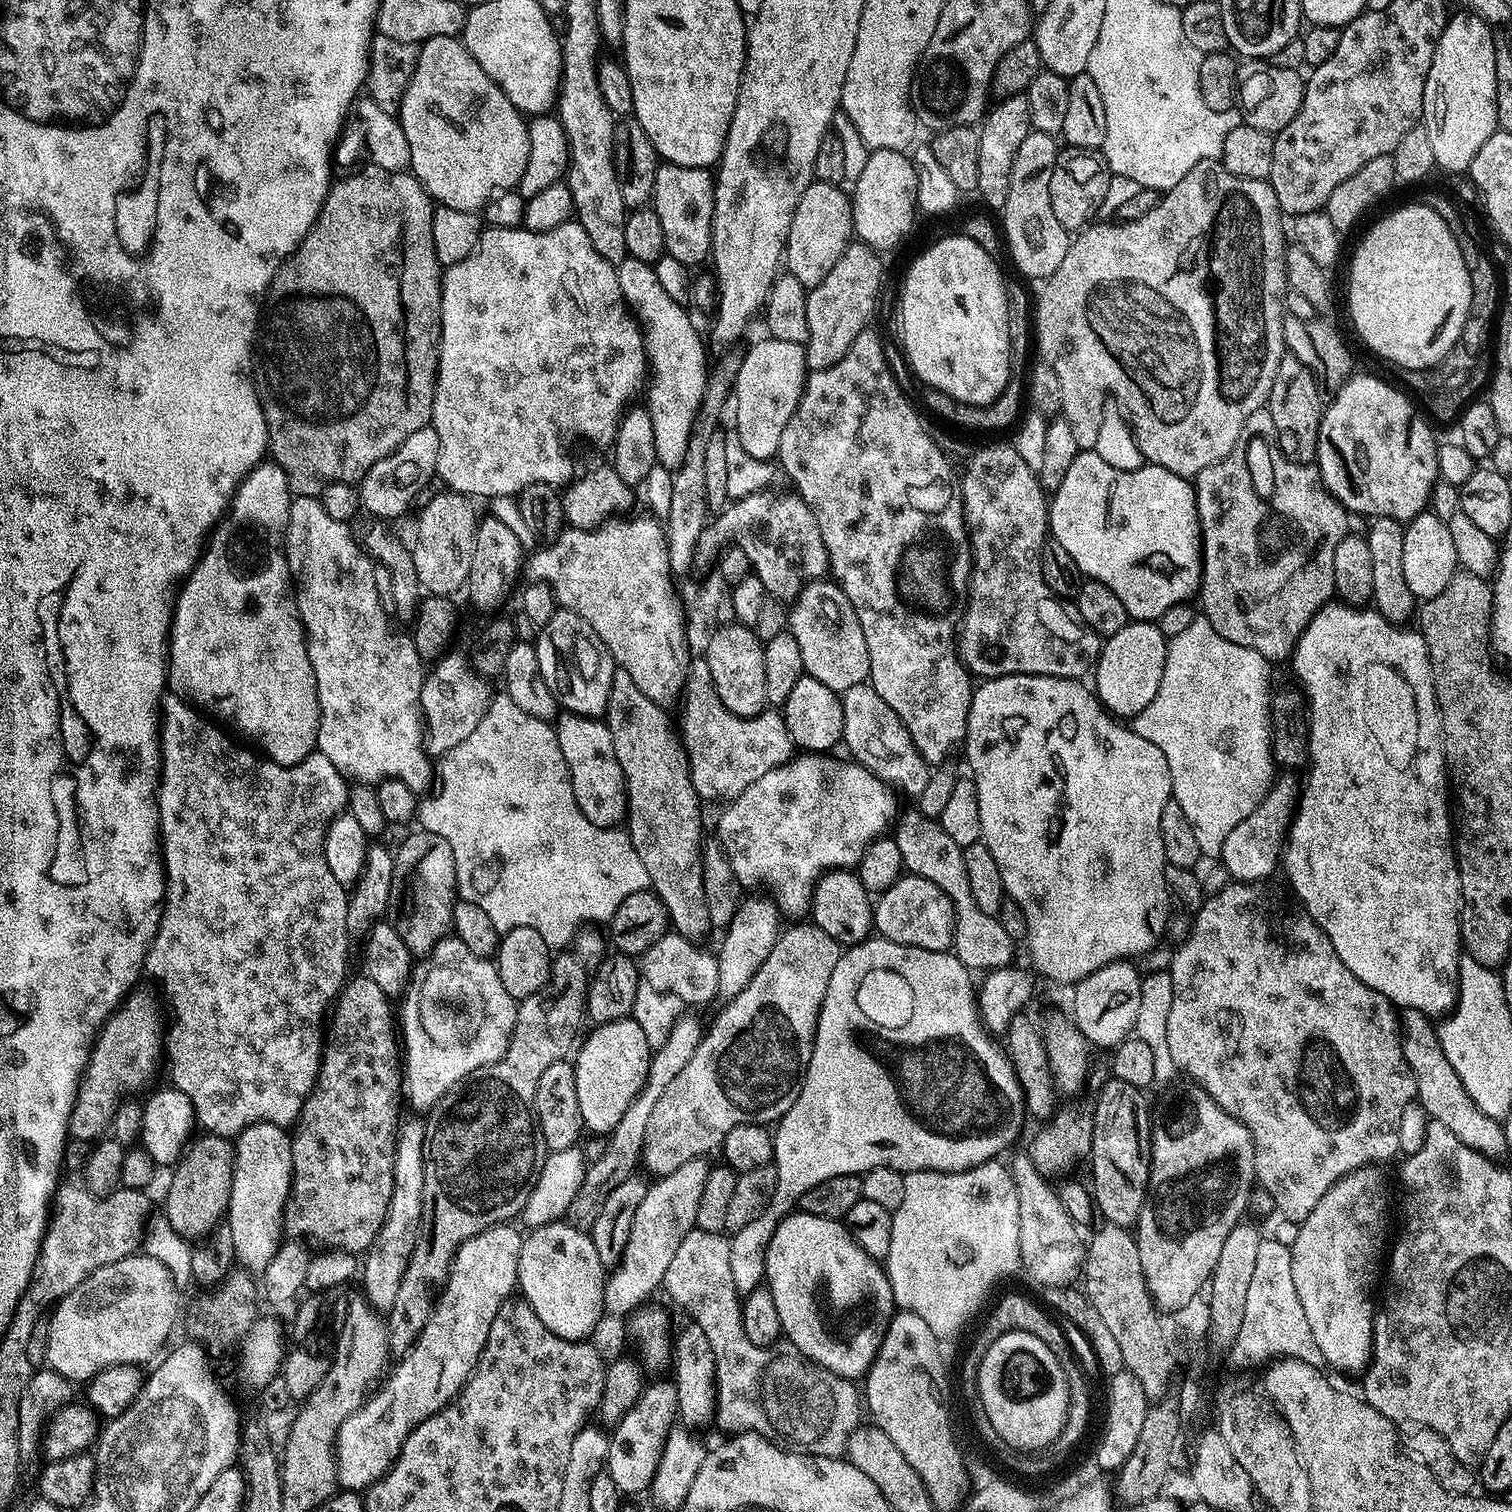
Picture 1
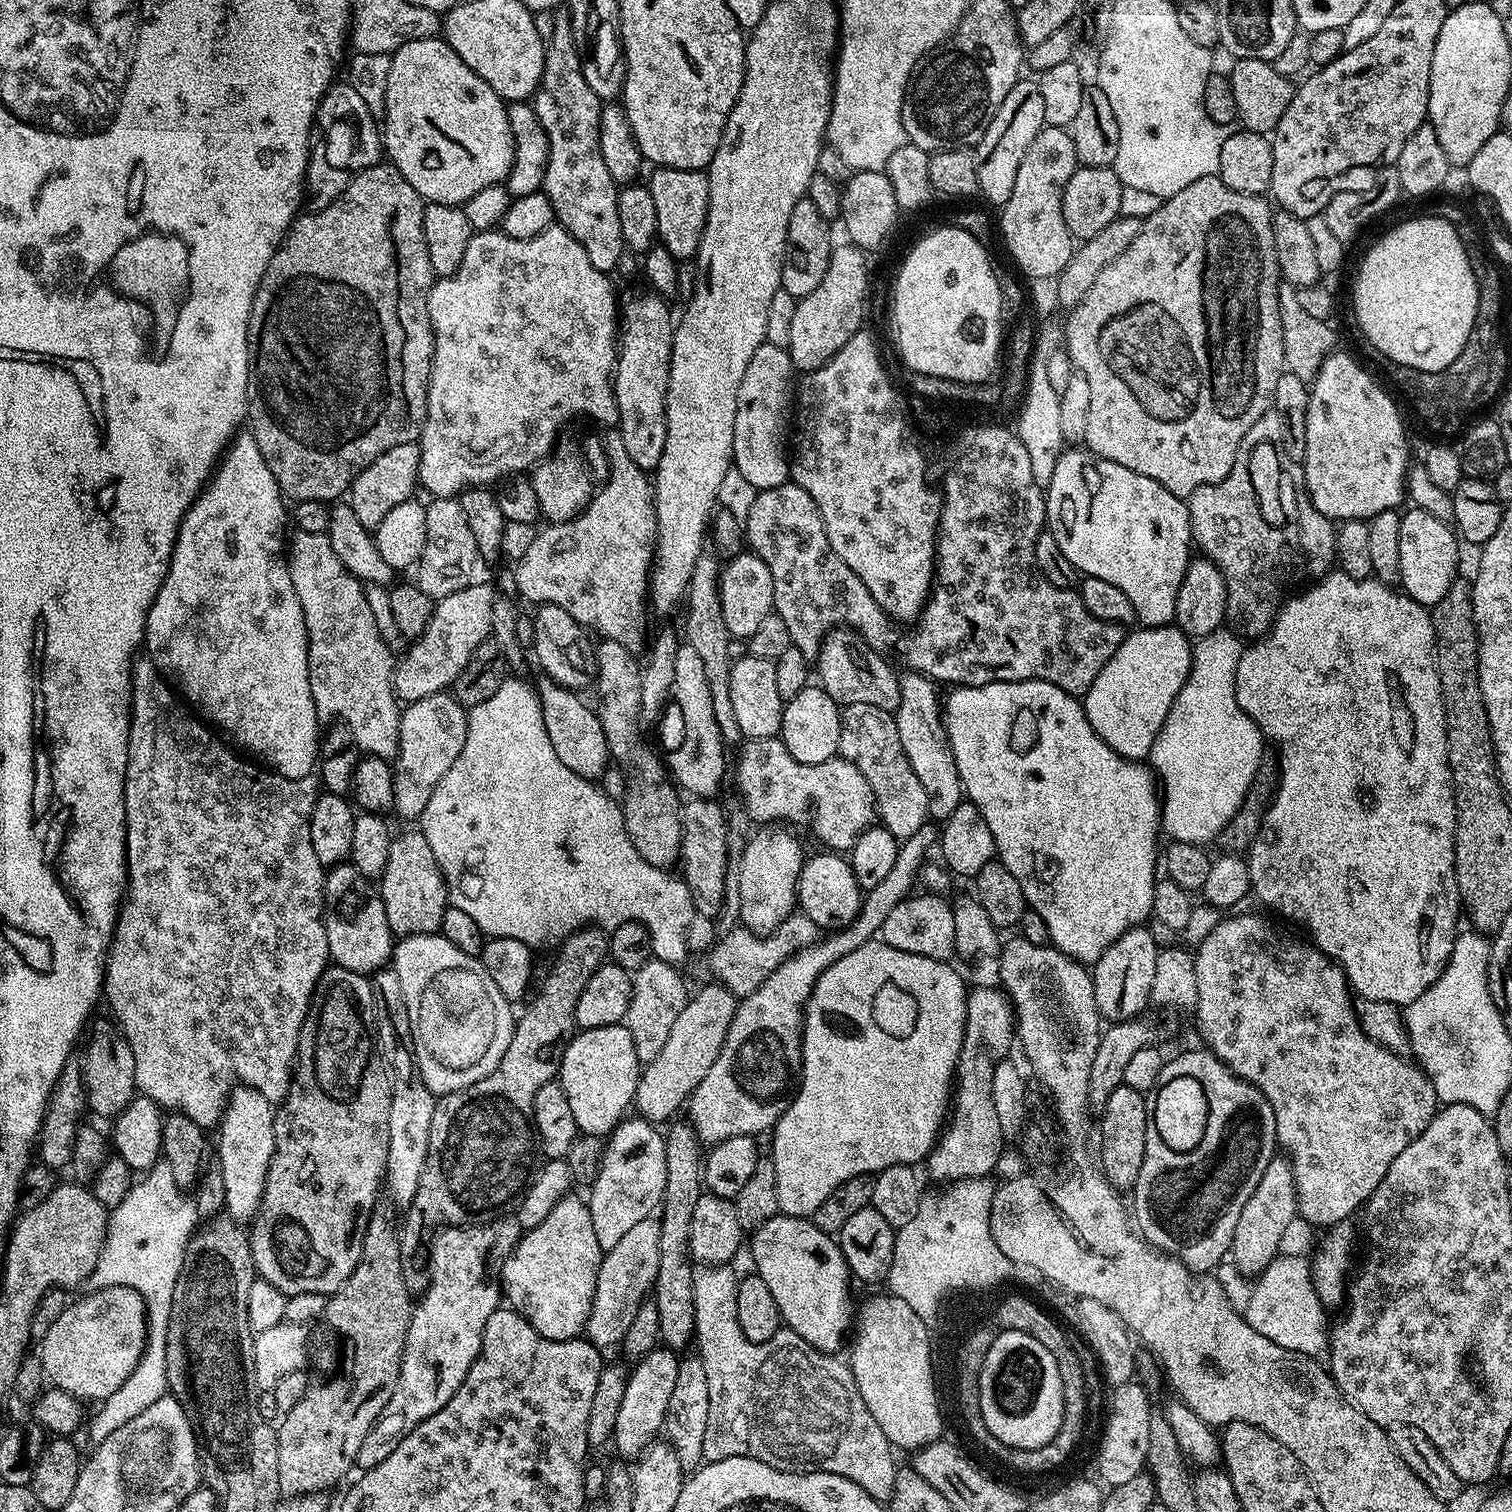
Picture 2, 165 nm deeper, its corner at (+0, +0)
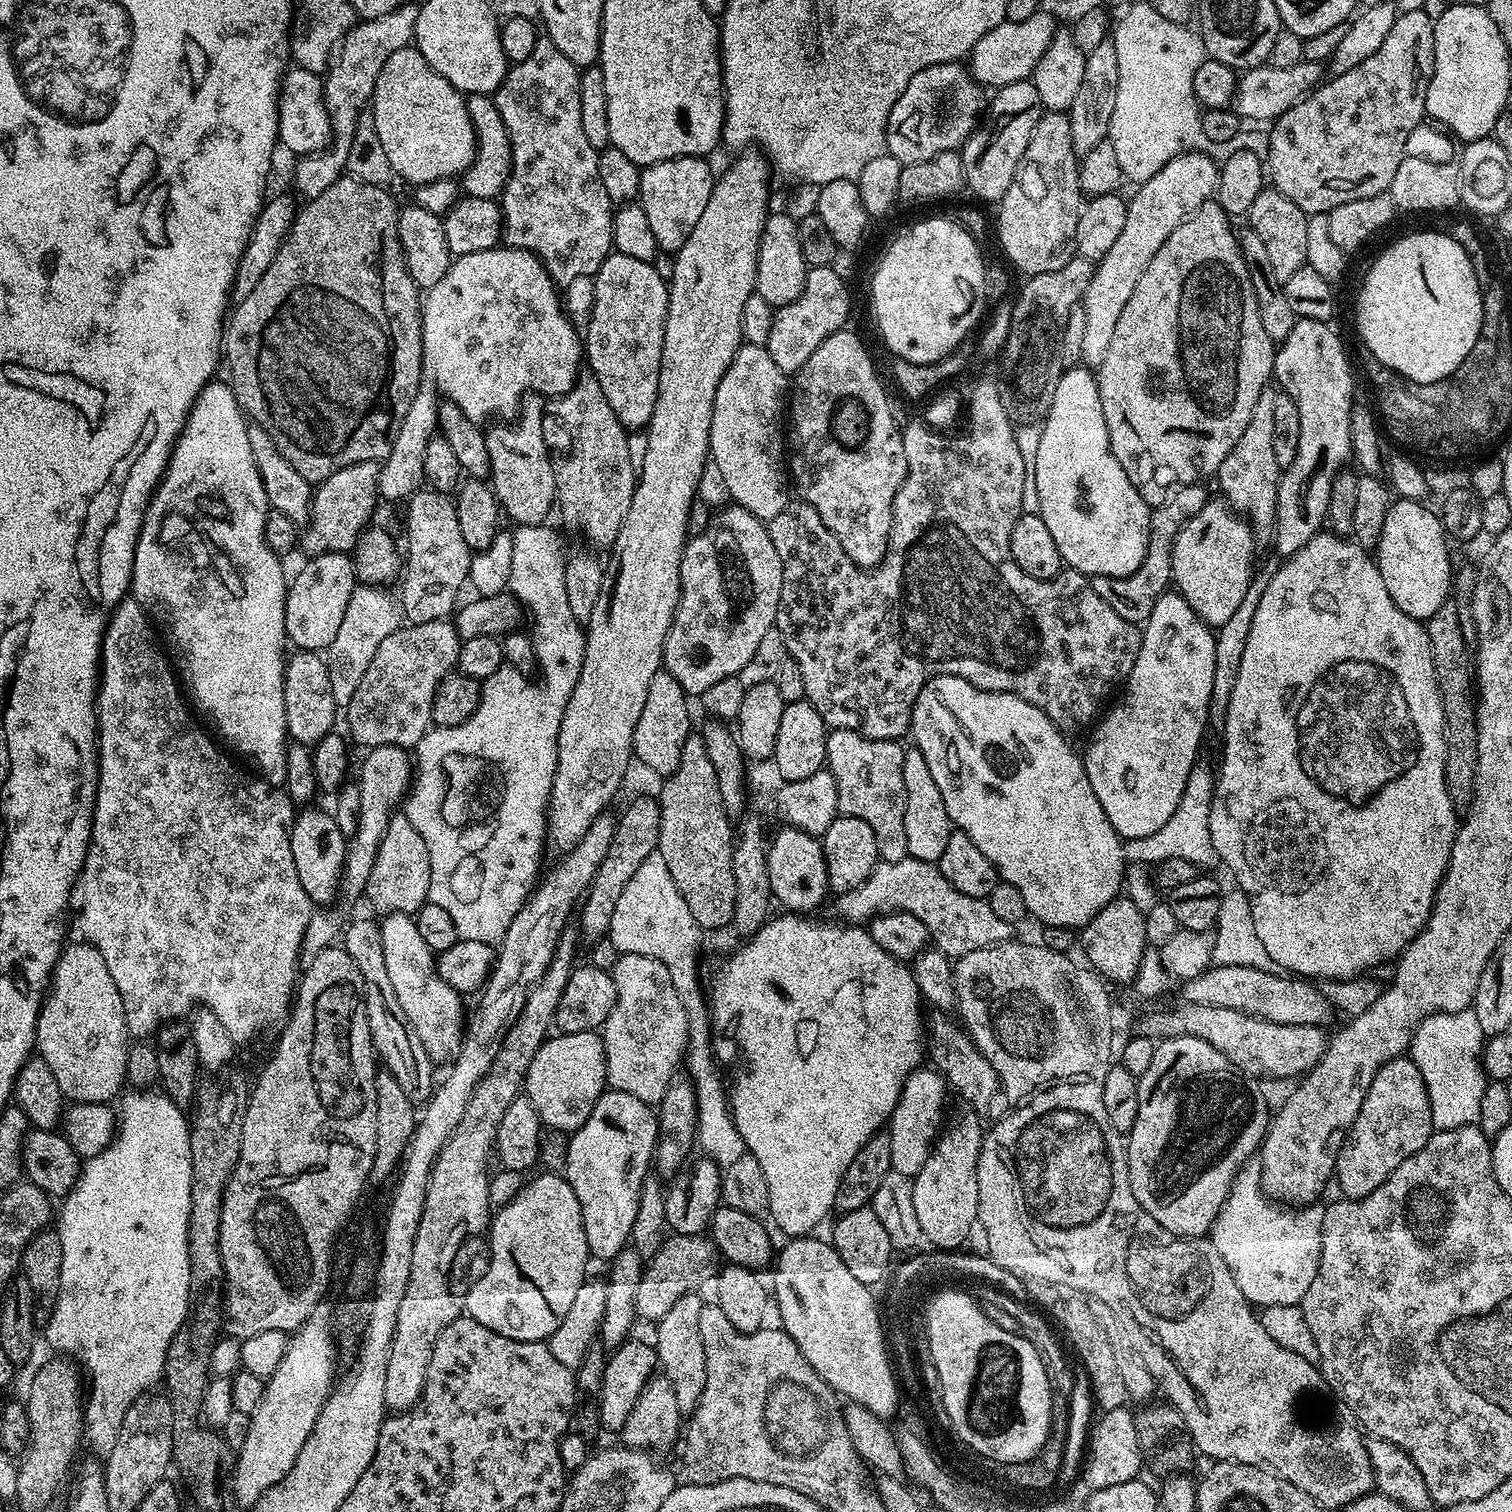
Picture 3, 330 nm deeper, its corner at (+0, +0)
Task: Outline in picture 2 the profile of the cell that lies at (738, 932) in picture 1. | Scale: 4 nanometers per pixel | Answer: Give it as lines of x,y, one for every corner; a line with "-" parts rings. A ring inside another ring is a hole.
784,826
761,827
761,832
754,833
752,840
750,836
734,864
741,906
739,923
757,936
774,931
797,907
796,880
806,856
800,853
799,842
784,828
788,829

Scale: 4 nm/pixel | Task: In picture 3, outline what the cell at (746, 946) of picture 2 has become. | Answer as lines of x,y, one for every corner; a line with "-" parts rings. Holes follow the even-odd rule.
910,855
902,862
880,860
874,866
870,878
862,882
862,886
841,892
835,899
831,901
832,908
836,911
835,919
853,926
867,925
874,917
886,912
914,914
914,918
918,918
918,922
926,926
931,943
949,958
959,958
974,950
989,948
992,944
1003,944
1014,936
1013,925
1002,922
1002,918
998,918
994,910
990,910
987,900
970,898
970,894
961,894
958,890
954,890
952,883
942,875
936,864
927,864

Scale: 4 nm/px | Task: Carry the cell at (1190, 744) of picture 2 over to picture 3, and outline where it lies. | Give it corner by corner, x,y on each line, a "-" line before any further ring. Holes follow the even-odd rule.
1197,762
1192,767
1190,778
1186,782
1186,790
1182,794
1182,802
1178,802
1178,810
1170,814
1170,820
1154,834
1146,834
1146,838
1130,840
1124,846
1124,859
1133,865
1155,866
1170,858
1184,858
1197,866
1208,864
1217,859
1216,851
1210,838
1210,806
1212,793
1216,790
1214,772

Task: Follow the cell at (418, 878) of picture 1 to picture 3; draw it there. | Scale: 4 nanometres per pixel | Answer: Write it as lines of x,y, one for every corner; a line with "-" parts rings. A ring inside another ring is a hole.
393,814
386,826
386,834
382,834
378,858
374,858
370,878
364,887
364,896
380,911
380,914
390,912
415,914
423,904
429,903
429,890
430,854
426,850
426,842
422,842
422,834
418,834
418,830
410,826
408,816

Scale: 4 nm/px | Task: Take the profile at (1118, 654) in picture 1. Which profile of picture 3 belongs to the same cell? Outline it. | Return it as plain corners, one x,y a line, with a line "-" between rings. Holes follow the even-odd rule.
1169,590
1160,596
1158,602
1154,602
1150,618
1142,625
1138,658
1123,685
1124,697
1103,713
1102,719
1095,725
1096,733
1088,749
1083,749
1086,778
1090,778
1094,798
1098,798
1102,810
1106,810
1106,818
1110,818
1110,826
1114,826
1125,842
1146,838
1146,834
1154,834
1154,830
1166,826
1170,814
1178,810
1178,802
1182,802
1186,782
1192,767
1198,762
1196,751
1204,740
1204,730
1209,727
1208,707
1211,686
1214,684
1215,642
1213,629
1204,624
1194,610
1190,610
1179,592

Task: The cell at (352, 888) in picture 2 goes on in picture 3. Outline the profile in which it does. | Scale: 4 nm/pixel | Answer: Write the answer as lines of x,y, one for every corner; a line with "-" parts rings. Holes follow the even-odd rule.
304,806
295,813
290,834
290,854
294,854
294,870
298,870
298,882
312,899
313,905
328,906
333,903
332,891
337,891
344,871
344,854
348,840
338,830
338,822
331,811
323,812
317,806

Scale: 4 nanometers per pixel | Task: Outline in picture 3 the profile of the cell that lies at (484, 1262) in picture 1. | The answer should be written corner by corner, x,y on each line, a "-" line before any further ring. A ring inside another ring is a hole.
566,927
554,950
553,960
530,990
522,1014
512,1023
498,1050
498,1058
494,1058
491,1070
481,1078
478,1086
474,1086
466,1114
462,1114
432,1167
430,1182
426,1186
422,1220
418,1222
418,1232
414,1238
414,1254
410,1258
410,1280
406,1282
406,1292
402,1294
402,1306
398,1306
398,1326
390,1346
390,1362
386,1362
384,1407
393,1413
407,1413
419,1402
434,1342
438,1334
442,1334
442,1330
450,1326
450,1322
454,1322
458,1315
458,1300
452,1297
448,1289
448,1276
444,1271
451,1266
456,1251
463,1246
464,1239
471,1232
483,1233
489,1227
488,1155
493,1155
502,1114
506,1114
508,1104
521,1095
524,1075
528,1072
530,1062
550,1035
558,1002
562,1002
562,990
566,990
566,982
577,963
576,940
577,929

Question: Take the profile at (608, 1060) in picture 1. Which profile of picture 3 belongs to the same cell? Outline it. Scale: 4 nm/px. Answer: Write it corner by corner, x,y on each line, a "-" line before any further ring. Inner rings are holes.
596,1032
552,1034
540,1045
524,1075
523,1095
534,1106
545,1129
571,1134
590,1118
590,1110
606,1091
606,1054
603,1039

